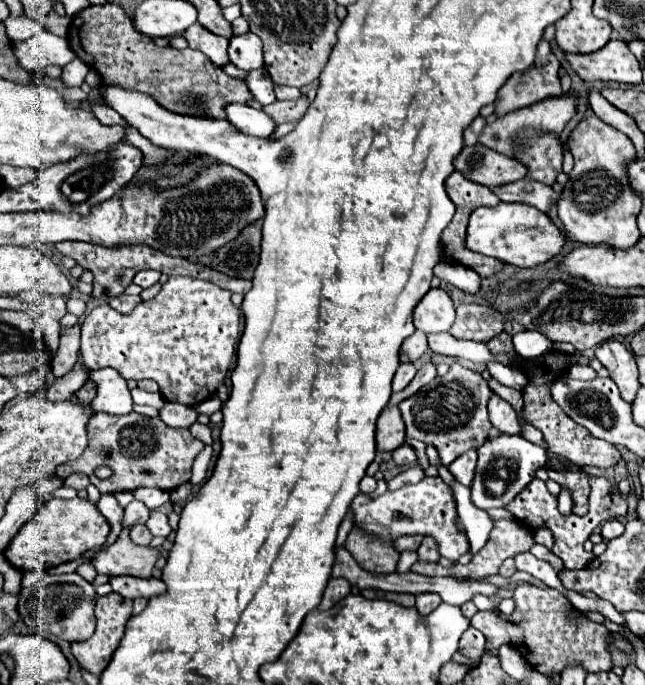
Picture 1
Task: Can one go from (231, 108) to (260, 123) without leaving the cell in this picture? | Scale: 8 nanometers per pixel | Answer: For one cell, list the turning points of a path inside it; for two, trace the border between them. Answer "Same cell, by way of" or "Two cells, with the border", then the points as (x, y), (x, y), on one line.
Same cell, by way of (246, 120)

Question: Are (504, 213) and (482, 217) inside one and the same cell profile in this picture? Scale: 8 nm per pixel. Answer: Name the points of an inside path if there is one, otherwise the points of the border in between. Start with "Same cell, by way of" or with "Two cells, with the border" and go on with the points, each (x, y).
Same cell, by way of (493, 220)

